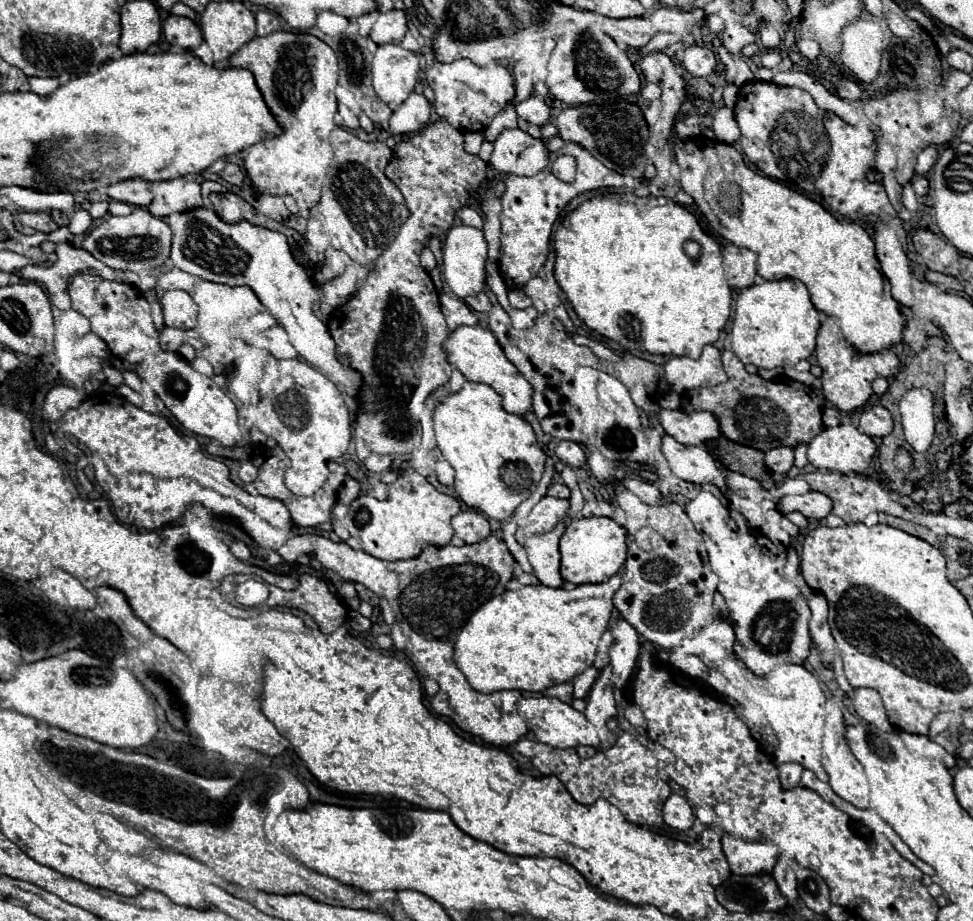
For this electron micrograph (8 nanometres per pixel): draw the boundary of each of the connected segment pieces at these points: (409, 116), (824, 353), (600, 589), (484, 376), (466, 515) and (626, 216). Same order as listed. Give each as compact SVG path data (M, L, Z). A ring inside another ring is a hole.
M412 94L404 104L400 104L390 118L390 134L392 136L408 136L418 132L430 118L432 106L422 94Z
M832 316L822 318L822 328L818 334L818 348L816 358L824 370L820 376L822 380L822 392L826 400L830 400L840 412L852 412L864 406L872 395L872 382L878 376L890 378L898 374L898 356L888 348L888 355L875 353L875 356L856 356L856 350L840 336L840 326Z
M614 574L612 578L608 578L606 582L598 582L598 584L578 584L578 586L566 586L566 588L550 588L544 584L532 584L532 586L520 586L514 590L504 590L500 596L494 596L492 600L488 600L484 606L480 606L468 620L468 624L464 624L464 628L460 628L458 636L456 636L456 646L454 646L454 664L460 668L460 672L466 676L466 680L470 682L470 686L478 692L500 692L500 690L524 690L524 692L540 692L552 684L558 682L566 682L572 680L576 674L580 674L586 666L592 666L594 656L596 656L596 644L600 640L600 636L604 634L604 630L608 628L610 622L610 612L614 608L612 598L616 594L616 590L620 588L620 574Z
M460 326L448 334L448 340L444 342L444 352L448 352L448 362L464 374L470 382L482 382L492 386L502 396L502 408L512 414L524 414L530 410L530 396L532 386L528 380L516 370L516 366L504 356L496 336L482 326Z
M462 510L452 518L452 526L456 536L462 538L466 544L480 542L492 534L488 518L476 510Z
M604 194L604 196L596 196L586 200L582 206L578 206L576 210L570 212L557 227L554 237L553 246L556 254L554 275L560 288L564 290L564 294L568 296L568 300L574 304L576 314L580 316L580 320L584 320L584 324L588 328L592 328L594 332L616 340L620 346L624 346L626 350L646 350L652 354L662 354L662 356L700 356L702 348L706 344L714 344L720 336L720 330L724 328L724 324L730 320L732 314L732 288L724 276L724 268L722 268L722 254L720 248L716 246L716 242L712 240L712 236L704 228L701 227L696 216L685 207L666 200L666 198L638 198L634 194ZM694 240L702 246L702 252L698 258L688 258L686 256L686 242Z

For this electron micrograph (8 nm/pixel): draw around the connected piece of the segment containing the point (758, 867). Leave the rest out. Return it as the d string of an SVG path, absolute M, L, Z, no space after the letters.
M730 834L722 838L722 850L734 874L770 872L778 860L778 850L760 840L742 840Z

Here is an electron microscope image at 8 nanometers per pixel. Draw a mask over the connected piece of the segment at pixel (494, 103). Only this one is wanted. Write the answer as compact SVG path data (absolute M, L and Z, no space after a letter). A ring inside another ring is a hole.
M466 58L448 64L434 62L434 66L426 72L426 82L436 94L436 114L460 132L484 130L490 124L490 120L514 98L512 74L506 66L500 64L488 64L480 68Z

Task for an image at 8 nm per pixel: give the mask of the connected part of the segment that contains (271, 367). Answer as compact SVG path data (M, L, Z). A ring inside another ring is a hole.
M268 358L268 362L266 362L266 368L264 368L264 372L262 372L262 376L260 376L260 380L258 380L258 390L260 390L260 396L262 396L262 400L260 400L260 404L258 404L258 406L254 406L254 408L252 408L252 424L254 424L254 428L258 428L258 430L262 430L262 432L264 432L264 434L266 434L268 438L272 438L272 440L276 440L276 444L278 444L278 446L280 446L280 448L282 448L282 450L286 452L286 456L290 458L290 462L292 462L292 464L290 464L290 468L288 468L288 470L286 470L286 474L284 474L284 482L286 482L286 486L288 486L288 490L290 490L290 492L294 492L294 494L300 494L300 496L310 496L310 494L314 494L314 492L316 492L316 490L318 490L318 488L320 488L320 486L322 486L322 484L326 482L326 478L328 478L328 466L326 466L326 462L328 462L328 460L336 460L336 458L340 458L340 456L342 456L342 454L344 454L344 452L348 450L348 444L350 444L352 438L355 438L355 442L357 442L357 455L359 459L360 459L360 454L364 454L364 452L372 452L372 454L378 454L378 452L374 452L374 450L370 450L370 448L368 448L368 444L366 444L364 440L360 440L360 438L356 438L356 436L354 436L354 421L351 418L350 414L348 414L348 408L346 408L346 404L344 404L344 398L342 398L342 394L340 394L340 390L336 388L336 384L332 384L332 382L330 382L330 380L328 380L328 378L326 378L326 376L324 376L324 374L322 374L320 370L318 370L318 368L314 368L314 366L310 366L308 362L304 362L304 360L278 360L278 358Z

